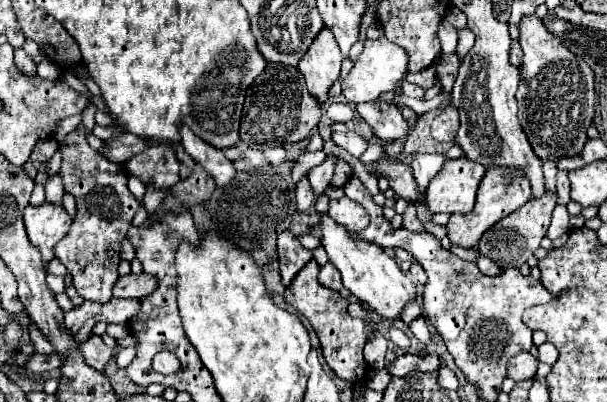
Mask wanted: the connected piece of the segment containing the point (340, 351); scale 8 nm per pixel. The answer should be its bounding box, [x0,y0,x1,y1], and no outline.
[284,260,372,384]

